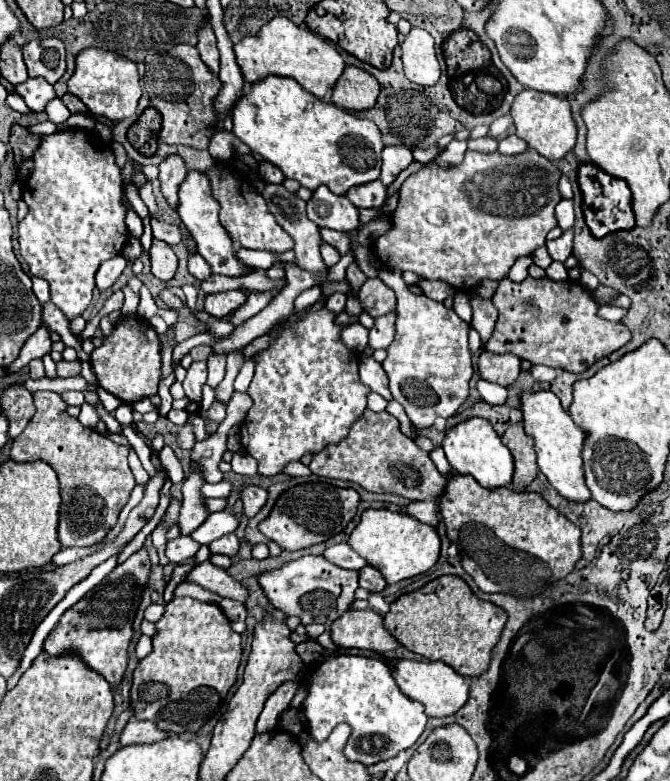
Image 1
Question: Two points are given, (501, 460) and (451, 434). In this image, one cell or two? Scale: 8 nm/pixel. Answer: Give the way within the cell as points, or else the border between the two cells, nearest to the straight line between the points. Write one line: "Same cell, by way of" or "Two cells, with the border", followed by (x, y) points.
Same cell, by way of (467, 451), (457, 446)

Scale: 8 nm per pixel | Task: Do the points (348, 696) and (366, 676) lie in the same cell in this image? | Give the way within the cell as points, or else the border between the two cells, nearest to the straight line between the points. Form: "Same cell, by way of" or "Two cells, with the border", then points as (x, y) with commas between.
Same cell, by way of (354, 685)

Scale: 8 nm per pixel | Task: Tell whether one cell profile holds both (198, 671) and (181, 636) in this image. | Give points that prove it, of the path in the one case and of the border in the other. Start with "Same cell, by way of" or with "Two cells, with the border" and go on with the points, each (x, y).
Same cell, by way of (194, 663)

